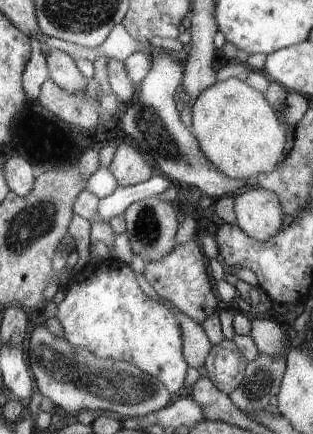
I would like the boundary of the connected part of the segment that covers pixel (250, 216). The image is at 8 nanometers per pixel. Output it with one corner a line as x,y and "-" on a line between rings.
261,188
244,191
233,198
234,223
245,235
265,241
277,234
282,225
280,205
273,192

